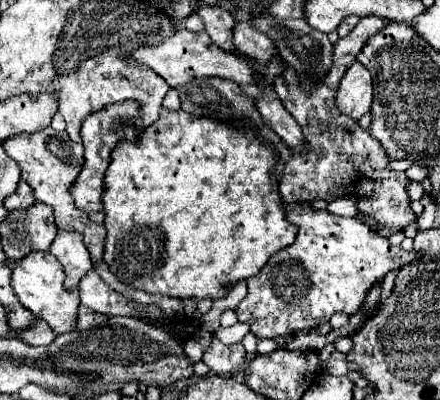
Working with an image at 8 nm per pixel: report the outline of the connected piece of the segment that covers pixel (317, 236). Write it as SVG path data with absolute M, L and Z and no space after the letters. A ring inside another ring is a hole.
M300 203L284 204L286 207L287 219L294 225L298 225L298 235L292 245L286 249L280 249L270 257L270 261L262 267L262 271L254 277L250 277L248 283L248 295L238 305L236 315L238 321L250 323L250 331L256 337L284 337L298 331L310 331L324 323L334 313L344 315L356 315L360 307L364 305L366 295L376 283L382 283L386 273L400 269L422 255L418 251L404 251L400 245L392 245L386 237L380 237L372 227L362 223L358 217L338 217L324 210L314 210L309 204Z

